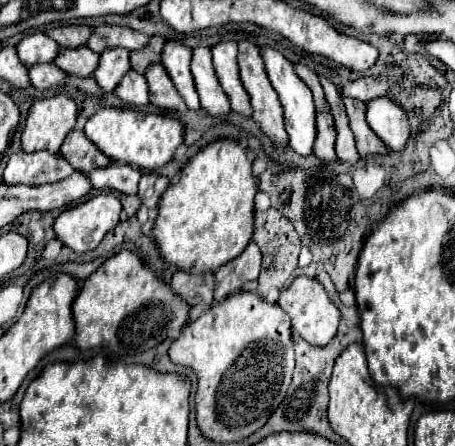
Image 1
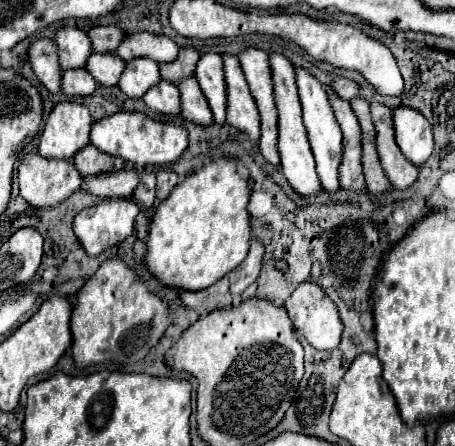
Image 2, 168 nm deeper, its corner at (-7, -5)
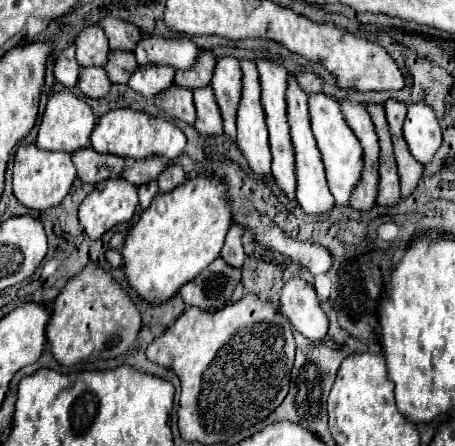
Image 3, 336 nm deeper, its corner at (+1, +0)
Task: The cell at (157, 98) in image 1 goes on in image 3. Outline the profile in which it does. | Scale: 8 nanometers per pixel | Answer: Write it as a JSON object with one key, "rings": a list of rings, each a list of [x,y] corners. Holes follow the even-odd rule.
{"rings":[[[212,87],[206,89],[196,89],[194,91],[194,99],[196,99],[196,129],[202,135],[210,135],[210,137],[218,137],[224,135],[224,127],[222,127],[222,115],[220,115],[220,107],[216,103],[214,91]]]}

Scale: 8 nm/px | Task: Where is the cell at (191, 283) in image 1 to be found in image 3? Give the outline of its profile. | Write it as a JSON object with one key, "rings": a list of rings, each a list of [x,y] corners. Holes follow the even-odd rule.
{"rings":[[[218,257],[194,281],[180,289],[180,297],[186,305],[196,305],[202,311],[216,311],[230,301],[240,279],[240,269],[230,267],[222,257]]]}

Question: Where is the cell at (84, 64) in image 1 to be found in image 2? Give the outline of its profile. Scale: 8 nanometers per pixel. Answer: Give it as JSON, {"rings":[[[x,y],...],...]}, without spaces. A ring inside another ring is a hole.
{"rings":[[[92,54],[84,68],[92,74],[92,78],[102,86],[116,86],[118,78],[124,70],[124,60],[120,60],[116,54]]]}

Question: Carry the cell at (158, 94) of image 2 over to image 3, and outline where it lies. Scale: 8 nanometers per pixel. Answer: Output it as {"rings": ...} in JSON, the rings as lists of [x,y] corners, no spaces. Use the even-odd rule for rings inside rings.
{"rings":[[[172,85],[172,87],[168,87],[168,91],[162,91],[156,97],[156,107],[164,109],[168,117],[182,119],[188,125],[194,125],[194,121],[196,121],[194,95],[192,95],[192,91],[180,87],[180,85]]]}

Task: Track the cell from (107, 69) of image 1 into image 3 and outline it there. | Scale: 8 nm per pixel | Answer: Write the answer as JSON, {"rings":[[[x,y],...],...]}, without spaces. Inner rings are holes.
{"rings":[[[138,67],[138,71],[132,75],[132,81],[128,81],[128,87],[144,97],[156,97],[160,91],[174,85],[174,75],[174,67]]]}

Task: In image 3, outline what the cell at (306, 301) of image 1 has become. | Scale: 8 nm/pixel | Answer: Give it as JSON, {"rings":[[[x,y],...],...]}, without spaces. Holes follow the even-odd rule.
{"rings":[[[290,279],[280,293],[280,313],[292,327],[312,341],[320,341],[328,331],[328,317],[320,309],[314,285],[304,279]]]}

